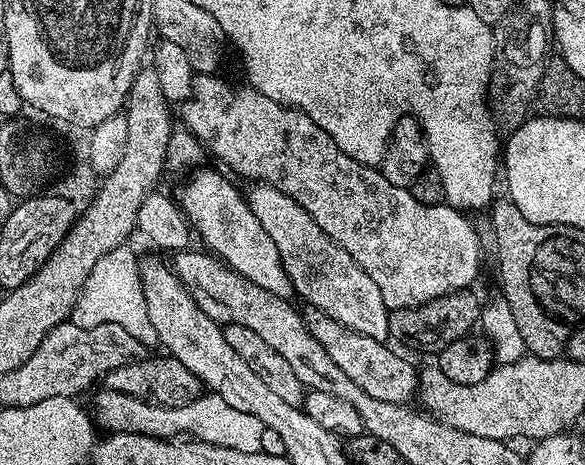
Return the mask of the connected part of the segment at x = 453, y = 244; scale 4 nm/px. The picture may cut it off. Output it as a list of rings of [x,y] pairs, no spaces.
[[[216,72],[196,74],[193,79],[191,99],[180,106],[181,115],[185,119],[183,121],[184,126],[189,132],[197,136],[198,141],[205,146],[212,156],[214,153],[223,164],[230,165],[239,176],[253,177],[249,179],[275,187],[279,191],[283,191],[283,195],[295,199],[295,203],[299,203],[299,207],[303,207],[303,211],[307,211],[307,215],[311,215],[311,219],[315,219],[315,223],[319,223],[319,227],[323,227],[325,234],[335,243],[339,243],[339,247],[343,247],[343,251],[347,251],[347,255],[351,255],[351,259],[355,259],[355,263],[359,263],[359,267],[363,267],[363,271],[367,271],[367,275],[371,275],[371,279],[375,279],[375,283],[379,283],[379,291],[383,291],[383,303],[388,309],[415,308],[427,304],[429,300],[439,299],[440,296],[445,296],[448,293],[468,290],[473,285],[471,283],[477,277],[477,268],[482,268],[483,262],[479,239],[476,238],[476,233],[473,230],[473,222],[464,212],[460,209],[454,209],[446,203],[440,205],[419,203],[419,199],[415,199],[415,195],[411,195],[408,189],[395,187],[395,183],[387,180],[381,174],[380,168],[359,163],[355,159],[351,159],[351,155],[339,151],[335,139],[331,139],[331,135],[327,135],[327,131],[323,131],[323,127],[319,127],[306,113],[275,103],[275,99],[267,99],[267,95],[263,95],[257,89],[244,88],[232,89]]]

